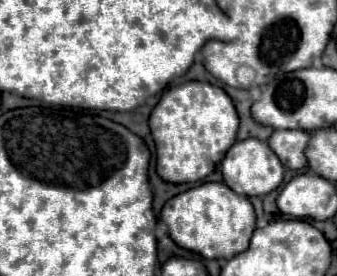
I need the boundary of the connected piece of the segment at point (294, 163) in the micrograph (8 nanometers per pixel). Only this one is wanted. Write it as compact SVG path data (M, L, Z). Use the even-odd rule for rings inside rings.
M273 131L269 137L271 151L281 159L287 169L303 169L307 165L305 147L309 141L307 131Z

